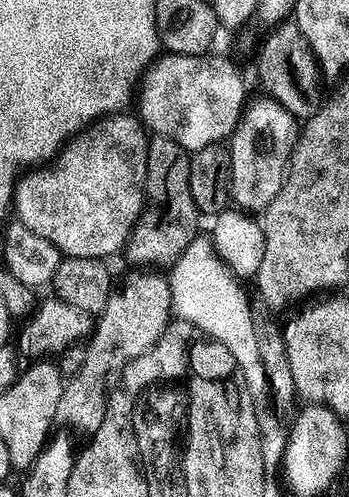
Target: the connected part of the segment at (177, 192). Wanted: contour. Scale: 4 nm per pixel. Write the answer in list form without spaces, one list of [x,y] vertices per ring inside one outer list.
[[[153,135],[148,141],[148,177],[144,183],[144,209],[140,211],[140,220],[132,227],[132,232],[128,236],[126,253],[128,260],[132,264],[153,264],[153,269],[160,270],[165,266],[176,263],[190,246],[190,242],[197,239],[196,227],[202,220],[201,213],[196,210],[196,203],[190,194],[190,153],[178,142],[174,142],[165,136]]]

